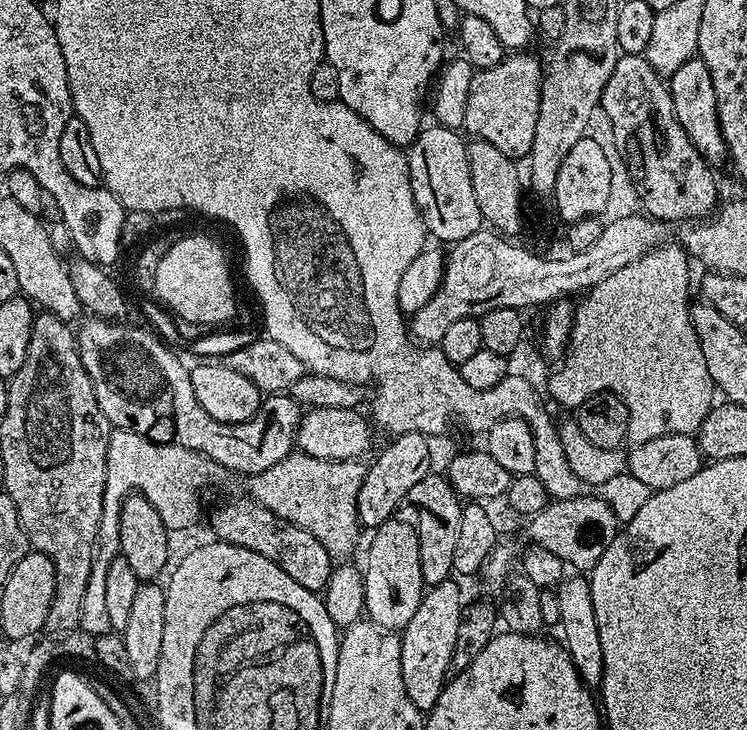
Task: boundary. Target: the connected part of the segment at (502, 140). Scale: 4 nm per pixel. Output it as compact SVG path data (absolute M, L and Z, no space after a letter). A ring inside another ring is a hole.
M516 50L505 55L498 66L476 70L466 101L463 131L468 131L469 137L490 142L490 146L513 158L527 157L530 146L534 146L534 125L538 122L542 64L530 53Z

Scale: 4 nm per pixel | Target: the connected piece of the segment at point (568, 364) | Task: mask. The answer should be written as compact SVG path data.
M665 242L638 258L638 262L630 262L630 266L618 270L618 274L610 274L606 282L598 282L598 286L588 289L581 299L585 300L575 305L568 351L559 365L560 372L548 380L549 394L568 410L574 410L599 392L614 393L622 398L628 410L627 441L631 445L670 433L691 435L714 406L716 387L694 331L688 300L690 256L685 249L684 252L678 245Z

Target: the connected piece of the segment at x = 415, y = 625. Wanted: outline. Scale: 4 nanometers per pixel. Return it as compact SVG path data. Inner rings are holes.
M449 578L441 584L433 584L427 589L410 622L404 627L400 636L402 646L402 686L410 694L410 702L418 706L422 713L429 713L436 707L444 685L449 679L450 656L457 641L458 622L462 601L460 588L455 579Z

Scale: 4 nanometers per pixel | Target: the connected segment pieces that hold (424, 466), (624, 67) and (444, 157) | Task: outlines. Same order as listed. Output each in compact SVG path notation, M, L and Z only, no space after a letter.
M404 432L389 441L377 454L376 461L367 465L362 490L358 490L358 518L368 530L375 530L382 522L393 519L403 505L406 494L410 494L410 489L433 471L432 448L428 445L431 443L424 433Z
M621 55L614 74L610 74L610 82L606 82L606 90L602 90L600 108L602 116L604 112L612 123L612 140L636 183L636 192L647 215L671 226L687 220L700 222L717 211L713 169L694 150L694 142L690 142L686 130L682 130L682 122L674 114L667 83L643 55Z
M421 127L416 139L407 145L408 177L425 229L440 240L455 242L481 231L482 217L474 198L474 186L470 186L468 149L465 141L460 141L461 133L455 128L433 127Z

